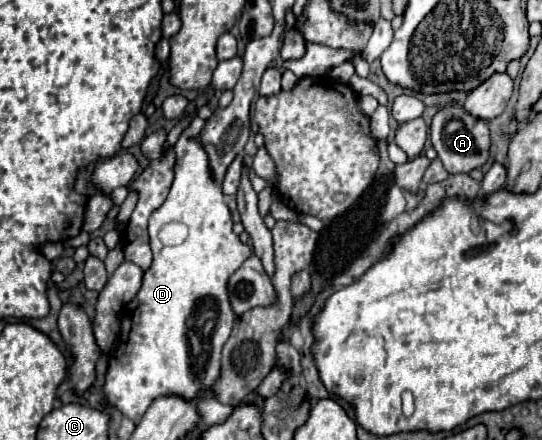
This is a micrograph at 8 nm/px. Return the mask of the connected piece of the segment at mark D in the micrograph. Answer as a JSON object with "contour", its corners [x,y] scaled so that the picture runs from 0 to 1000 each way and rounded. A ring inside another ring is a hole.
{"contour":[[[358,264],[321,327],[321,414],[306,459],[277,491],[273,505],[284,586],[277,609],[266,618],[262,655],[255,659],[251,677],[229,700],[232,723],[225,723],[225,755],[218,764],[221,782],[203,805],[199,845],[188,877],[196,909],[251,964],[258,959],[277,914],[292,900],[332,895],[339,905],[358,905],[369,886],[395,877],[399,859],[406,855],[410,782],[421,773],[435,727],[435,714],[424,700],[421,682],[421,636],[465,577],[461,559],[446,555],[443,541],[432,532],[428,491],[413,459],[410,427],[387,391],[380,336],[369,318],[376,286],[380,273]],[[314,509],[343,514],[343,541],[310,541],[314,527],[306,527],[306,514]]]}

